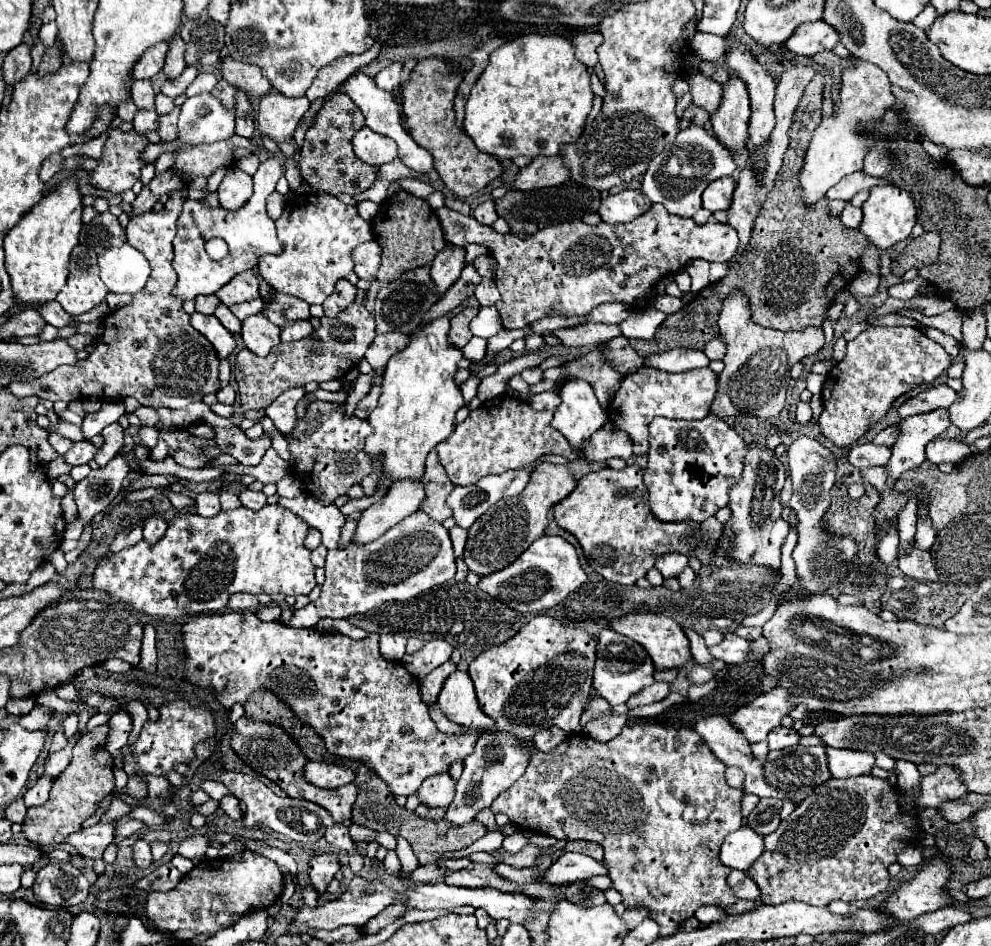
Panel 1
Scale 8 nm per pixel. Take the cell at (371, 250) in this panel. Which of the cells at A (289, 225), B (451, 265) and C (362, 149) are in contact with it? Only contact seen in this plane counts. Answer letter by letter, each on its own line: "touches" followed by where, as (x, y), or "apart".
A: touches (355, 249)
B: apart
C: apart

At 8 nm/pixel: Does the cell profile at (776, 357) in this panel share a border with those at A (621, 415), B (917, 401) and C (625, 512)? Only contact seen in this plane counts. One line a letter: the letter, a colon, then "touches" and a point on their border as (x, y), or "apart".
A: touches (715, 395)
B: apart
C: apart

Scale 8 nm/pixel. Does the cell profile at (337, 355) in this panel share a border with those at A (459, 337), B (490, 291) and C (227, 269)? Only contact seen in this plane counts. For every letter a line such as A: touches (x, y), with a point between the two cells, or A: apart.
A: apart
B: apart
C: apart

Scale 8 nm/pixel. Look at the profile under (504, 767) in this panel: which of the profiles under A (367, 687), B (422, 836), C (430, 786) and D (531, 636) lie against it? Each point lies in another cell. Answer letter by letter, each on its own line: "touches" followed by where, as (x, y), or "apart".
A: touches (476, 744)
B: touches (457, 826)
C: touches (453, 796)
D: touches (508, 733)

